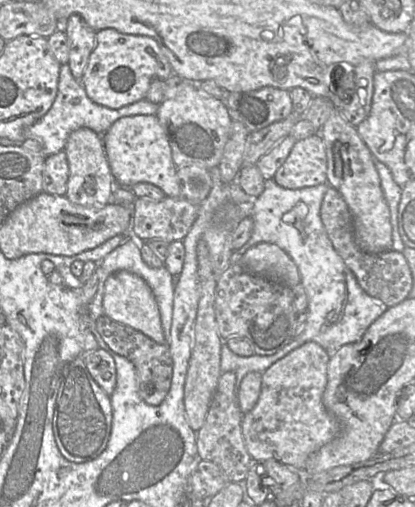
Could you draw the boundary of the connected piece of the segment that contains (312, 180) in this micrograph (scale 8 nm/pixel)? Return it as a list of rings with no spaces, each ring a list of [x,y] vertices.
[[[320,133],[296,141],[273,179],[279,186],[287,189],[326,183],[327,155]]]

